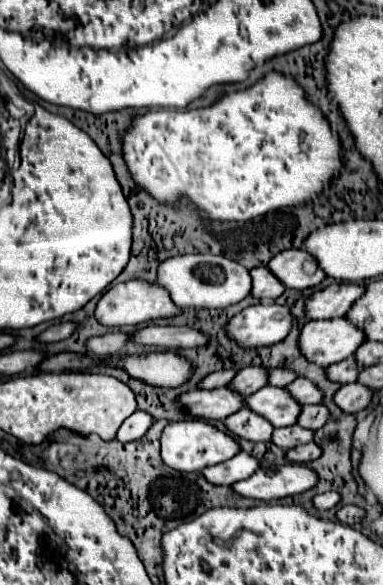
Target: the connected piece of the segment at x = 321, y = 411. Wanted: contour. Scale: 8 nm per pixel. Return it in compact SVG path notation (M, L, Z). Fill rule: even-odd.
M304 405L296 423L304 429L314 431L326 423L326 417L328 417L328 409L324 405Z

